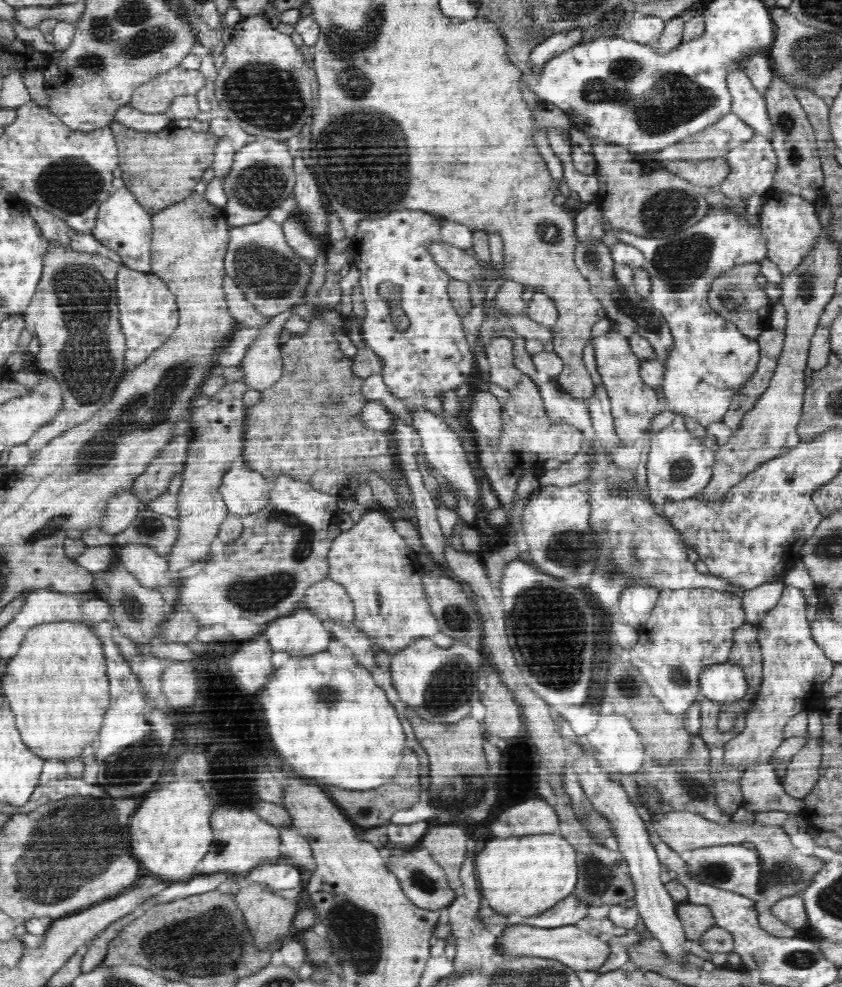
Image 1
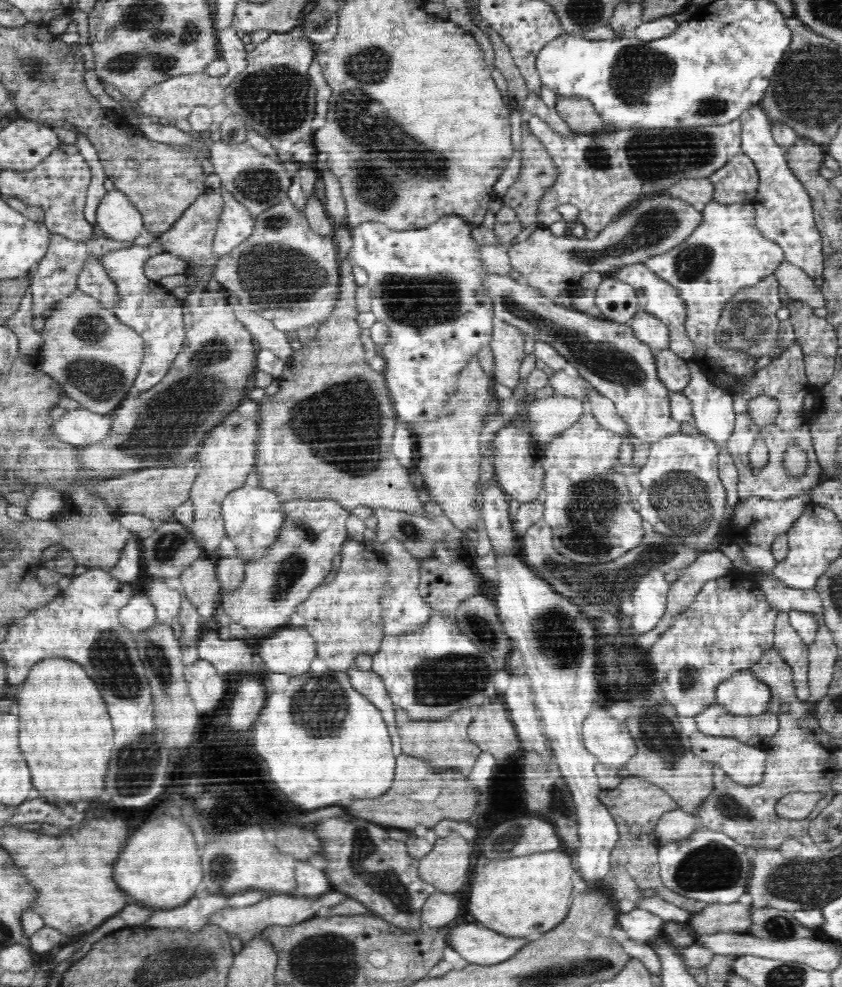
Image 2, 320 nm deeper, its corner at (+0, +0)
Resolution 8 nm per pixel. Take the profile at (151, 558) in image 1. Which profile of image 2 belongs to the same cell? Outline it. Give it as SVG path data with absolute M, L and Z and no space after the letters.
M155 578L146 589L152 605L156 607L156 618L159 622L172 624L174 618L179 618L181 597L180 593L170 589L162 578Z

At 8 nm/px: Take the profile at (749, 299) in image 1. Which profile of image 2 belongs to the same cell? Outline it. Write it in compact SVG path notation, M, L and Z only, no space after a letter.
M775 275L764 278L762 282L754 286L746 286L740 290L723 308L718 320L715 337L724 350L745 350L746 354L753 354L754 358L770 356L778 358L783 350L778 345L778 325L780 320L776 313L784 308L786 303L780 300L778 295L779 282Z

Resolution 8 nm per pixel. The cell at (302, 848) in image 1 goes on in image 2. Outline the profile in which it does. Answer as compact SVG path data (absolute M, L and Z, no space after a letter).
M297 860L294 870L296 875L296 888L292 892L294 896L318 898L318 896L331 889L324 871L315 869L309 862Z

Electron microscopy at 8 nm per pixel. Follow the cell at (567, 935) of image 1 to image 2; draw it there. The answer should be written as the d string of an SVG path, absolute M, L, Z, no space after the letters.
M482 923L464 924L449 932L449 945L468 964L490 966L512 958L527 943L526 938L512 938L486 928Z

